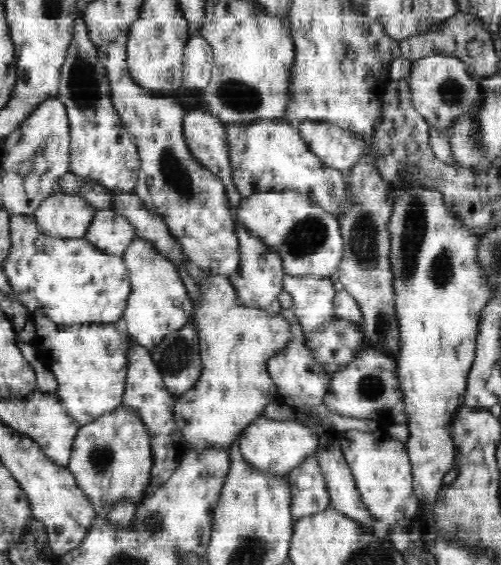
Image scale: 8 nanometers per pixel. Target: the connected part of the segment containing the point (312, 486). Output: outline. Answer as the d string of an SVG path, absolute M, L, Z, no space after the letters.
M316 456L307 458L285 478L291 489L291 515L294 522L328 508L330 494Z

